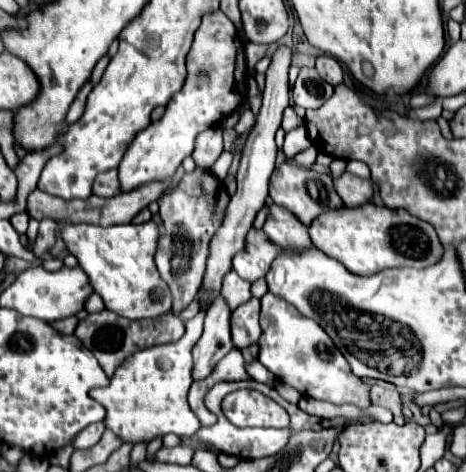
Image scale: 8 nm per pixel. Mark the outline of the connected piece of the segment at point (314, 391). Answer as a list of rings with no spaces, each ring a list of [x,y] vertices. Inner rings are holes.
[[[269,291],[261,297],[261,321],[263,333],[259,339],[257,359],[279,381],[295,387],[301,395],[335,405],[351,403],[361,409],[367,409],[371,405],[369,387],[357,375],[353,375],[349,363],[333,345],[331,337],[321,329],[321,325],[317,325],[317,321],[297,313],[297,309],[289,305],[283,297],[275,297]]]

